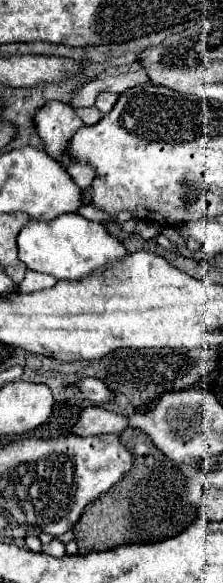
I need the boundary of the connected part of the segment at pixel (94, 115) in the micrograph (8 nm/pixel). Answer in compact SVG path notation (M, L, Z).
M80 107L80 109L76 109L76 113L80 115L80 119L82 119L86 125L96 125L96 123L104 117L96 107Z

